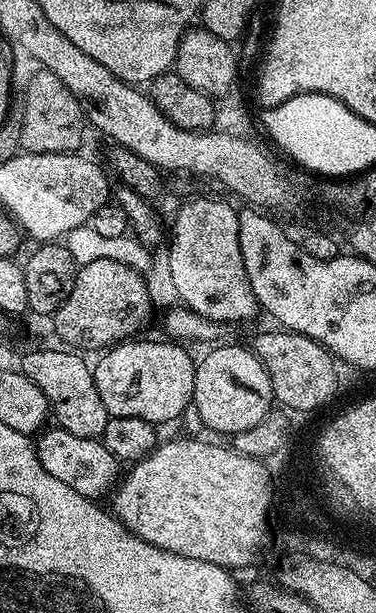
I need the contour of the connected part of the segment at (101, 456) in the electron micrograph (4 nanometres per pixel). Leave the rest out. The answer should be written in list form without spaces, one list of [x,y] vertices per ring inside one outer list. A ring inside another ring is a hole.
[[[53,424],[42,429],[35,438],[35,449],[39,456],[39,464],[47,468],[55,480],[67,484],[67,488],[75,488],[79,496],[101,500],[116,487],[119,481],[119,463],[111,452],[107,452],[105,443],[96,438],[84,438],[67,432],[62,426]]]

